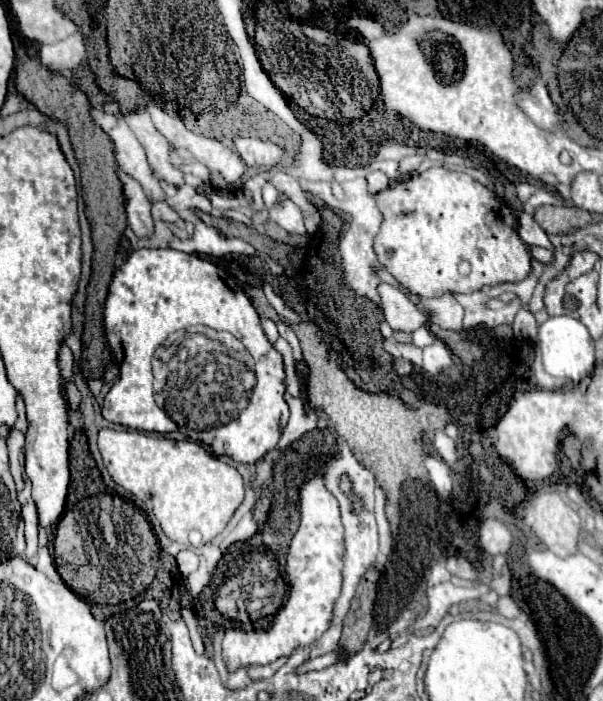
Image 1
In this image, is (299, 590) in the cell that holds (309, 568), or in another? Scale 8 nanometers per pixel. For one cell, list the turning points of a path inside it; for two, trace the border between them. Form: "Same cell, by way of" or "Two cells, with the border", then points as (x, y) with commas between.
Same cell, by way of (303, 579)

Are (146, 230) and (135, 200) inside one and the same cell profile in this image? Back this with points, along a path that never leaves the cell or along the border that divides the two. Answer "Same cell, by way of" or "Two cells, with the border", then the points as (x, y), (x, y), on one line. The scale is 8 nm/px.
Same cell, by way of (149, 228)

